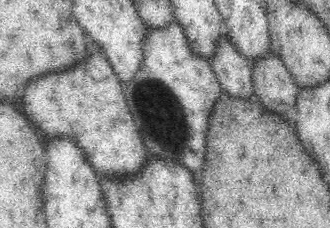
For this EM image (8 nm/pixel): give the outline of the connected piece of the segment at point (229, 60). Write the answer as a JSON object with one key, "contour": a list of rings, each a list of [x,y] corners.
{"contour":[[[225,34],[220,35],[216,52],[210,64],[223,93],[232,99],[253,101],[252,65],[238,54]]]}

